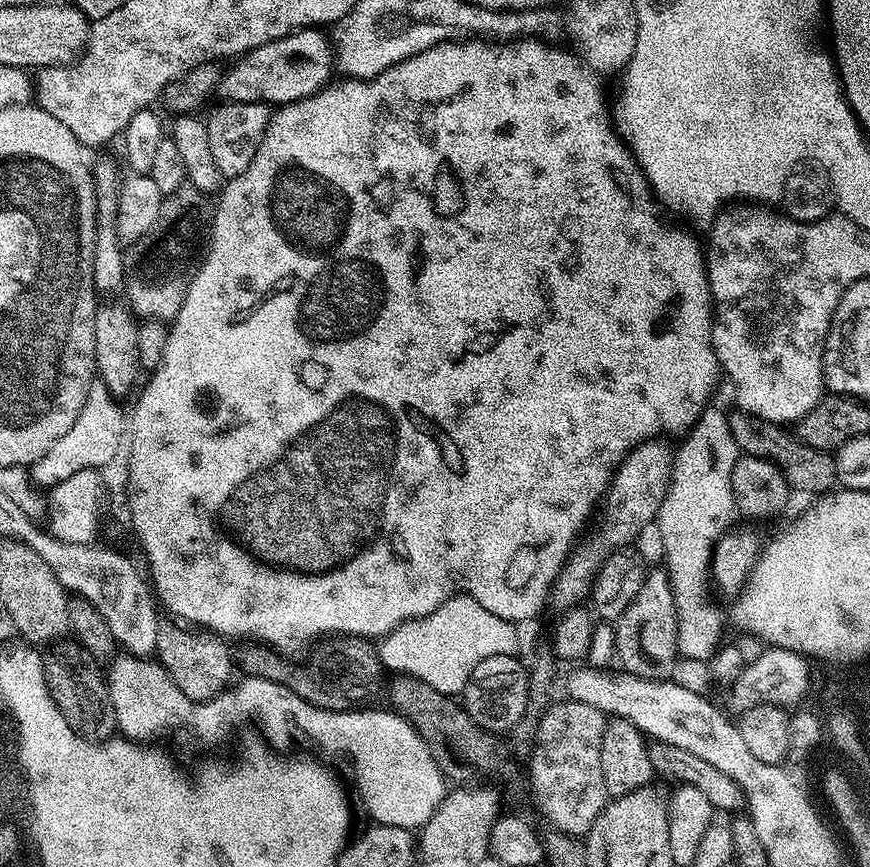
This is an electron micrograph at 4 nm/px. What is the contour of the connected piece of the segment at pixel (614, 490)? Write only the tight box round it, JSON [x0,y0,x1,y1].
[550,439,673,610]

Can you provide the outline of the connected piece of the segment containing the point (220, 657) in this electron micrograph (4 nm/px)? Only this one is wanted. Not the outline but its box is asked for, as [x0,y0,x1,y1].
[155,622,234,702]

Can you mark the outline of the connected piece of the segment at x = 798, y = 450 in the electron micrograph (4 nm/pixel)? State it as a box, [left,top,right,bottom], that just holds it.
[728,411,836,494]

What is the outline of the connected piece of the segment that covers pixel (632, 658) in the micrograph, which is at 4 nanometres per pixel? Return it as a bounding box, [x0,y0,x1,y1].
[612,567,678,680]

